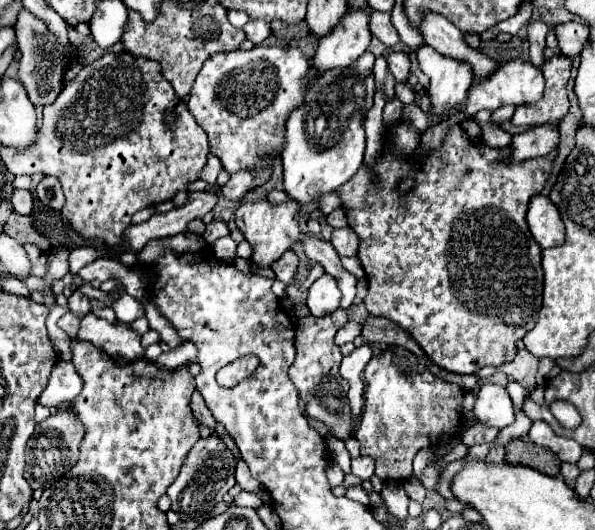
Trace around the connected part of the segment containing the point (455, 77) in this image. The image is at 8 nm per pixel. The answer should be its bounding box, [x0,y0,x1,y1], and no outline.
[416,44,472,118]

